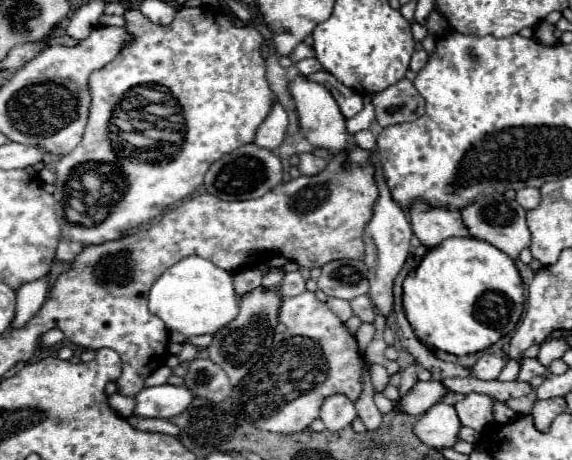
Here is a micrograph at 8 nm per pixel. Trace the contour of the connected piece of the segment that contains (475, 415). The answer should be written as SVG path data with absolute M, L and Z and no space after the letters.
M466 394L460 402L454 404L454 408L458 412L462 426L470 426L476 432L484 432L490 424L494 424L492 404L494 404L494 400L490 396Z

